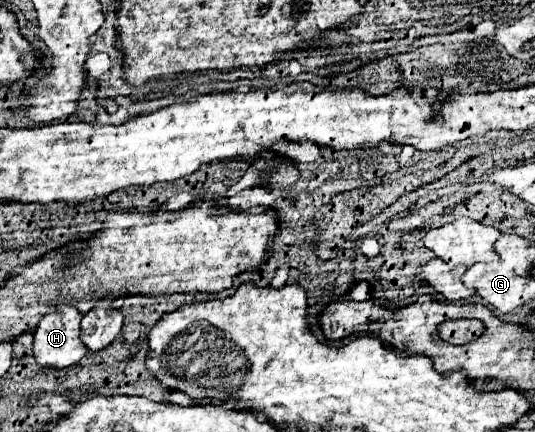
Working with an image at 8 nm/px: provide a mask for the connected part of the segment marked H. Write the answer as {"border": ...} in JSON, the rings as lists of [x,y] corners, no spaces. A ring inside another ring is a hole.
{"border":[[[60,304],[36,326],[34,332],[34,356],[40,366],[66,368],[78,364],[86,354],[86,346],[80,342],[82,314],[70,306]]]}

